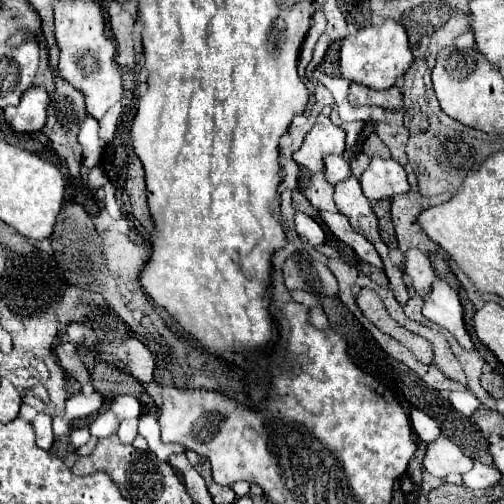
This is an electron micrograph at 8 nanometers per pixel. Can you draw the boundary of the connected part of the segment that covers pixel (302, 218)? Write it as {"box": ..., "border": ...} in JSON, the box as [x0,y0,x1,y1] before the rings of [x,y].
{"box":[295,212,325,246],"border":[[[301,212],[295,214],[295,232],[299,234],[299,238],[301,238],[305,244],[311,244],[311,246],[319,246],[319,244],[323,244],[323,240],[325,240],[323,228],[321,228],[311,216],[301,214]]]}

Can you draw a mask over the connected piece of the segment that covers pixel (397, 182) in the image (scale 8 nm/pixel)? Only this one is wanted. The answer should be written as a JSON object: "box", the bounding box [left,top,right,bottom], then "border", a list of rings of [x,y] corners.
{"box":[361,156,409,200],"border":[[[375,156],[361,176],[361,188],[369,200],[381,200],[409,192],[409,182],[397,160]]]}

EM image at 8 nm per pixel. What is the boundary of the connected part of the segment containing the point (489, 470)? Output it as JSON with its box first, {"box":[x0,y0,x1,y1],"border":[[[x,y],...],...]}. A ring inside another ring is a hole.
{"box":[463,462,501,490],"border":[[[475,462],[475,466],[463,474],[463,484],[467,488],[473,490],[483,490],[483,488],[491,488],[501,480],[501,472],[497,472],[495,466],[487,466],[483,462]]]}

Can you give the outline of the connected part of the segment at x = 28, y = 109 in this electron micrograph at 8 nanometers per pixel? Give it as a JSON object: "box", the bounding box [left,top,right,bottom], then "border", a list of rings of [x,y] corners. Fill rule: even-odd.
{"box":[3,86,49,132],"border":[[[31,86],[23,92],[21,104],[5,108],[3,116],[15,132],[37,132],[45,126],[49,96],[43,86]]]}

